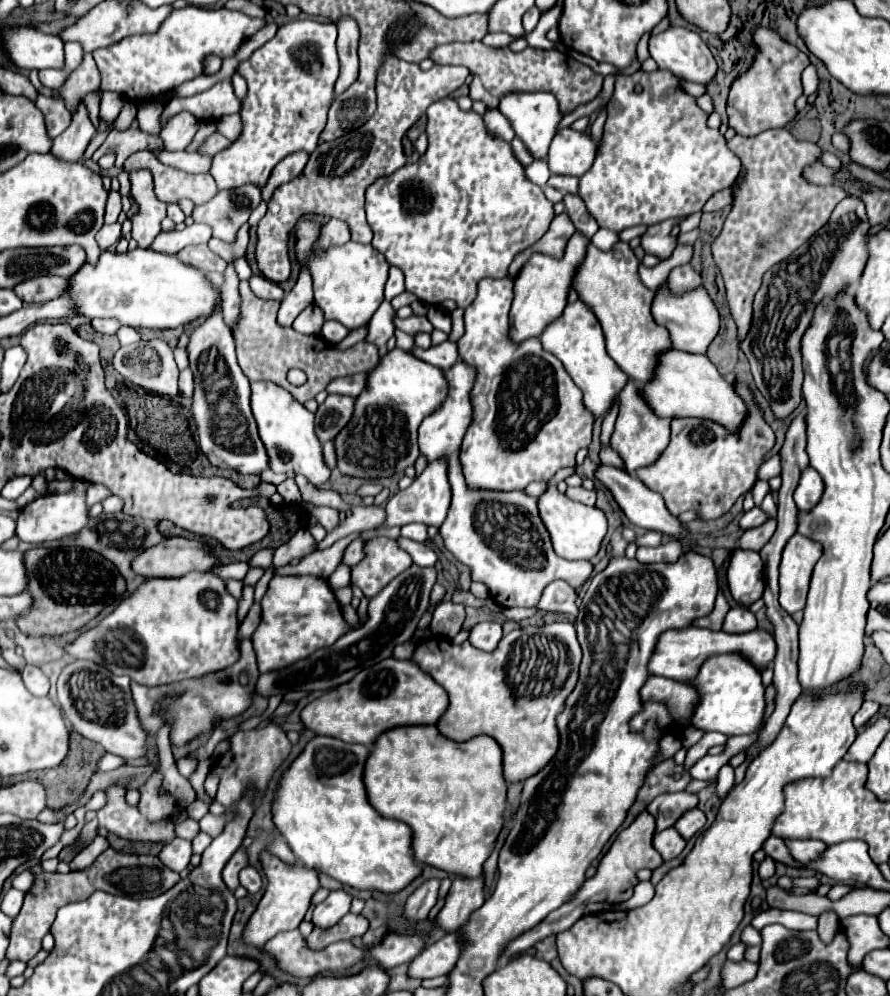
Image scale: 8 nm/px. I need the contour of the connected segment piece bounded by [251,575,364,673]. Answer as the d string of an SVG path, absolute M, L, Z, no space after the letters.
M316 575L276 577L276 581L270 581L268 591L262 599L262 621L251 636L257 655L258 670L260 673L266 673L270 669L288 667L298 659L306 659L306 655L312 655L320 647L332 645L338 637L348 633L350 629L360 627L362 623L364 621L360 619L356 625L352 625L342 617L334 591L324 577Z

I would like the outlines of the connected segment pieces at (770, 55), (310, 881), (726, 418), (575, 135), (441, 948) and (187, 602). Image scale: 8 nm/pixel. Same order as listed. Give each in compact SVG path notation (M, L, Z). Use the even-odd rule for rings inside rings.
M758 31L758 45L762 47L762 51L758 53L758 59L754 59L754 67L750 67L746 75L740 75L734 81L728 97L730 127L744 137L754 137L766 129L786 127L794 121L794 103L802 95L800 73L810 65L808 57L802 51L778 39L774 31Z
M268 851L260 853L260 863L264 869L264 875L268 879L264 897L260 899L254 915L250 917L246 931L244 931L244 941L254 945L254 947L262 947L266 945L266 941L270 941L276 933L282 931L290 931L296 929L300 925L300 921L304 919L308 907L312 905L312 897L318 891L320 883L318 883L318 871L316 869L306 869L300 863L286 863L274 855L270 855Z
M668 349L658 357L652 379L640 387L642 399L658 417L714 419L716 423L724 423L726 427L730 427L730 431L738 431L738 427L742 427L742 419L746 417L746 405L742 403L742 399L738 399L734 385L718 375L718 369L706 355Z
M562 129L554 135L548 149L548 167L552 175L582 177L594 161L596 143L574 129Z
M446 933L440 941L426 947L416 959L408 965L408 977L412 979L432 979L446 975L460 955L458 933Z
M194 571L178 579L146 579L96 627L66 645L64 653L94 661L114 675L128 675L146 687L198 679L238 661L236 599L214 573Z

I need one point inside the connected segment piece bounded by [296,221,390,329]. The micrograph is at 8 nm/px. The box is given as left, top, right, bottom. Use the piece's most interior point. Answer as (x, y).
(349, 281)

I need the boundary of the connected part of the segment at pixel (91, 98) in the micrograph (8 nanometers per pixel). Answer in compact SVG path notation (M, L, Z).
M90 93L90 95L86 95L86 107L88 107L90 120L96 129L99 125L98 105L100 105L100 93Z

